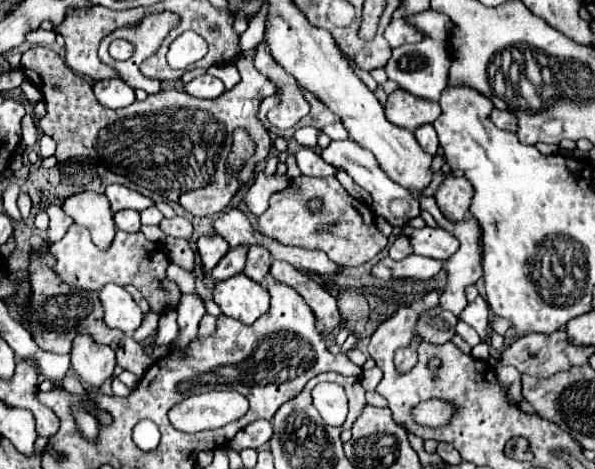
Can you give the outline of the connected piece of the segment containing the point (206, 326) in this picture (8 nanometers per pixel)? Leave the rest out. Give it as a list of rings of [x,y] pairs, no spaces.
[[[206,314],[202,320],[200,320],[200,328],[198,328],[198,334],[196,338],[206,338],[206,334],[214,334],[214,326],[216,326],[216,318]]]

